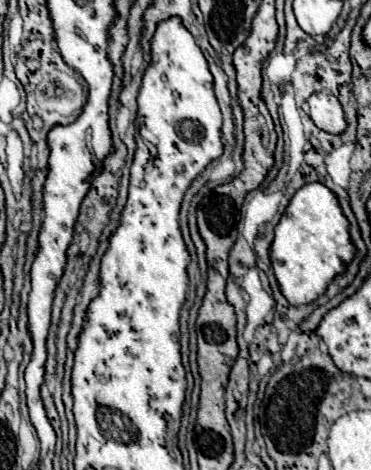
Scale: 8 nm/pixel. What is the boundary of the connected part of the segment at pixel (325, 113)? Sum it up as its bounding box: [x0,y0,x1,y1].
[308,92,346,134]

